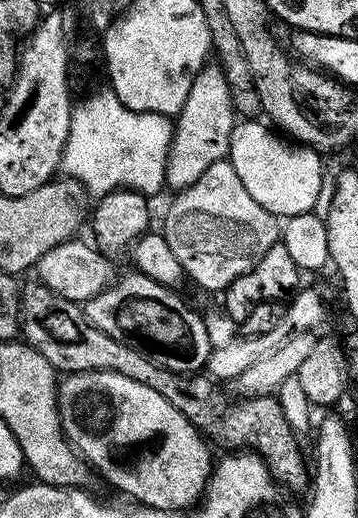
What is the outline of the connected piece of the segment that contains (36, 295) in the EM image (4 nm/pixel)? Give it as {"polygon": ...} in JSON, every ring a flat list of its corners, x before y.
{"polygon":[[31,280,27,286,25,283,21,287,21,291,21,337,26,345,31,346,36,352,40,352,40,356,44,356,44,360,48,360,48,364,52,364,55,371,75,374,76,372,107,370,108,372,120,372,120,376,129,376,132,380,140,380,140,384,148,384,148,388,160,392,160,396,164,396,164,400,168,400,168,404,176,407,191,422,195,424,203,424,202,422,204,422,210,426,211,432,224,445,232,446,228,448,245,448,247,451,253,451,263,458,266,461,266,466,270,469,270,475,280,485,285,486,287,491,295,492,294,490,302,490,305,486,307,489,308,483,312,478,311,471,308,469,308,460,306,462,302,456,301,448,298,447,299,435,288,424,285,405,279,399,277,402,277,397,246,396,241,399,243,402,238,402,235,406,228,407,222,414,217,402,214,400,215,383,205,373,177,374,168,368,160,368,160,364,152,364,152,360,144,352,140,352,126,342,121,342,112,336,108,336,108,332,100,332,100,328,96,328,86,319,85,309,79,303,72,300,64,300,64,296,56,296,56,292,49,290,42,282]]}

